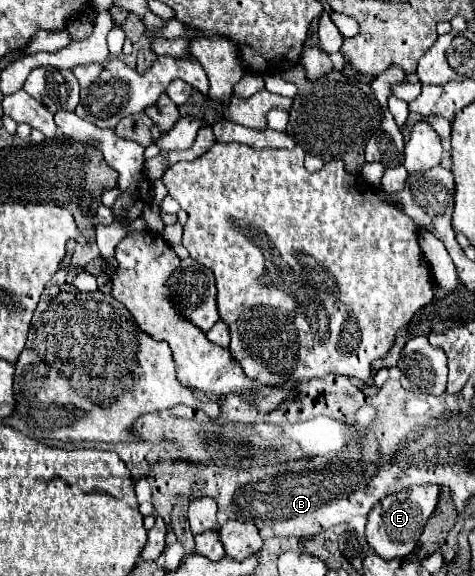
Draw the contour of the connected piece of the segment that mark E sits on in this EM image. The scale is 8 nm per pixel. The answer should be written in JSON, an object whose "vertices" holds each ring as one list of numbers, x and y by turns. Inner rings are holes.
{"vertices":[[412,485,404,491,398,491,394,495,388,495,382,499,368,515,366,525,366,539,370,547,382,557,382,559,404,559,410,555,418,543,418,537,428,521,428,517,436,509,438,501,438,485]]}

